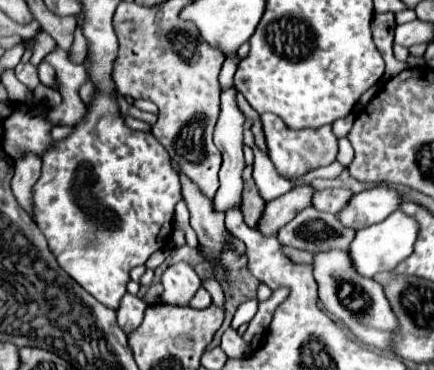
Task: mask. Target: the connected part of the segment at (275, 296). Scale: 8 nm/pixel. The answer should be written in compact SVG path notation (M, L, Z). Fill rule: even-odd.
M286 287L273 291L269 299L259 302L258 311L249 322L247 331L243 334L246 342L250 343L253 337L266 330L272 320L275 309L288 297L289 289Z

